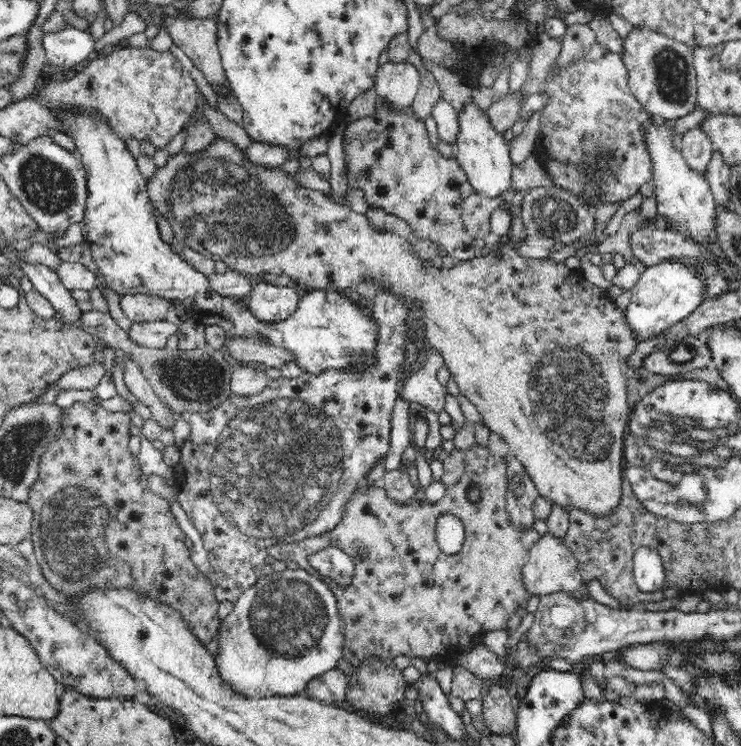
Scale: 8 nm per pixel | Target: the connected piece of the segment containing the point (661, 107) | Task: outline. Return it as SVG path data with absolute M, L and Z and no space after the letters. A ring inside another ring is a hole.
M633 26L623 44L622 56L628 69L631 94L637 98L644 110L656 119L673 121L698 108L697 72L690 46L659 32L636 26Z

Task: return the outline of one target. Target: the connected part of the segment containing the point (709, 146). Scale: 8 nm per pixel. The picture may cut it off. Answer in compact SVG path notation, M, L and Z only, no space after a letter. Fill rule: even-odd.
M700 125L690 127L681 137L680 152L685 163L698 173L704 173L714 152L712 141Z

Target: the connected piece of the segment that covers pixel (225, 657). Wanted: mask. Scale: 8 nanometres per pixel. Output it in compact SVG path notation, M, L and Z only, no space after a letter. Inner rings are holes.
M303 568L274 571L267 576L262 575L251 588L241 592L233 611L221 620L216 638L216 664L220 668L220 676L224 676L224 680L244 696L299 695L316 676L338 668L338 662L343 658L346 634L347 627L340 616L335 593L324 578Z

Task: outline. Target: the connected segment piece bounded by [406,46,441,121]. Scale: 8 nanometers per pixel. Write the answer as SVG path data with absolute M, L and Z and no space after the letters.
M411 46L406 61L413 64L420 73L421 85L411 107L414 116L425 121L431 115L434 104L441 98L441 90L435 76L422 64L419 52L415 52Z

